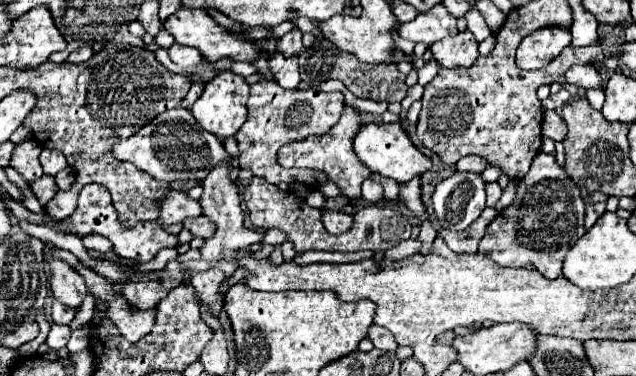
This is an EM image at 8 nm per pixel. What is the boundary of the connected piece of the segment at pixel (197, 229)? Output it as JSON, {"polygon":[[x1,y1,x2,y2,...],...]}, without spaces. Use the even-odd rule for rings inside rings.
{"polygon":[[201,215,201,219,189,219,189,223,183,223,183,227,189,229,195,237,203,237,203,239,213,237,215,229,217,229,217,225,203,215]]}

